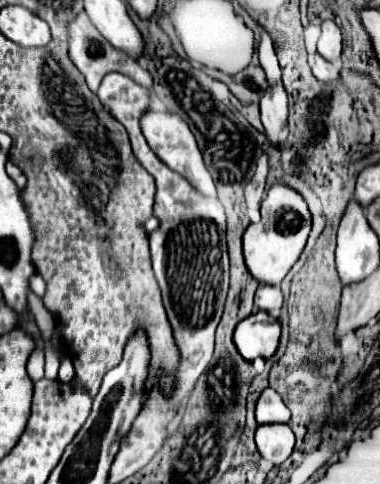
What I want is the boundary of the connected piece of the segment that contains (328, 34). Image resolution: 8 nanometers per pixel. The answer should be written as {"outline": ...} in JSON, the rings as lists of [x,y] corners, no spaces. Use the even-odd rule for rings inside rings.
{"outline":[[[331,20],[323,22],[321,38],[317,42],[317,52],[329,62],[333,62],[341,56],[341,30],[335,22],[331,22]]]}

